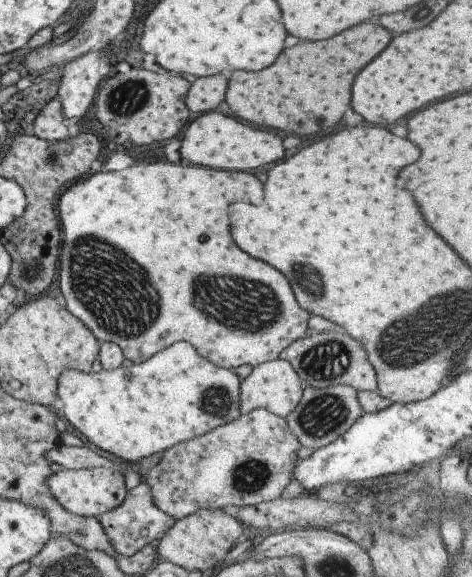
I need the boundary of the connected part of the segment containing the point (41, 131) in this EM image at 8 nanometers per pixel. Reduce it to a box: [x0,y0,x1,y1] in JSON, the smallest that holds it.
[32,97,67,142]

